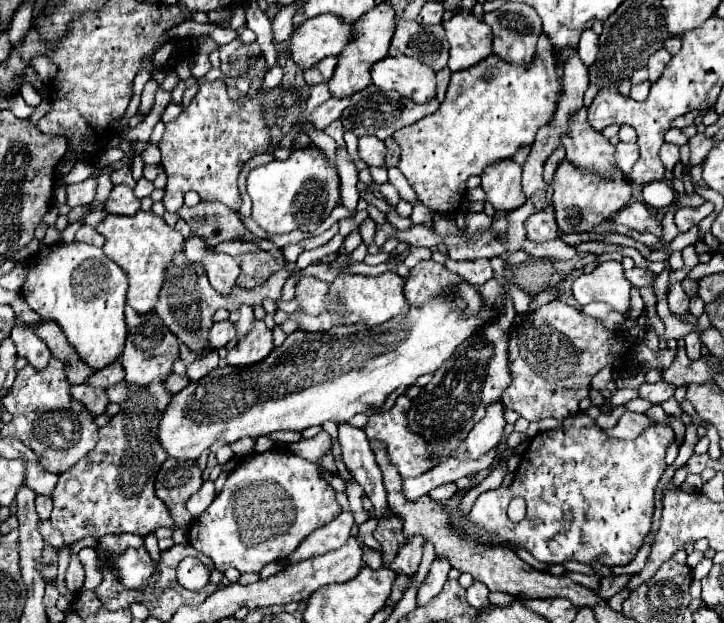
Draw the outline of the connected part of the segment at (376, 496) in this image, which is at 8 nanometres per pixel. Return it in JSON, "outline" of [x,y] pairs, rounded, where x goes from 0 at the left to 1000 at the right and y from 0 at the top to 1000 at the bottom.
{"outline":[[[470,679],[467,705],[481,756],[500,778],[503,791],[511,798],[519,827],[525,833],[530,827],[530,817],[536,817],[536,804],[533,804],[533,788],[528,782],[528,759],[517,740],[503,689],[486,685],[481,679]]]}

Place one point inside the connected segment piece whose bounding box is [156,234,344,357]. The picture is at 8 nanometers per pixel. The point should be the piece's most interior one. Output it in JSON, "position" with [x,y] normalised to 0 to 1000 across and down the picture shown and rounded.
{"position":[258,485]}

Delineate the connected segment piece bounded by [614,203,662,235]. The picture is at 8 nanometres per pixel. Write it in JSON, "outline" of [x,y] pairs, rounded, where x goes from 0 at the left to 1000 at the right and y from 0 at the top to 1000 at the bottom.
{"outline":[[[870,326],[865,335],[859,335],[851,352],[851,358],[867,361],[884,374],[903,374],[903,377],[914,377],[914,364],[912,358],[901,348],[901,342],[892,335],[890,326]]]}

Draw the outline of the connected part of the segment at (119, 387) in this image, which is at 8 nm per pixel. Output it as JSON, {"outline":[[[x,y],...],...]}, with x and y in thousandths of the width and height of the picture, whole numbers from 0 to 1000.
{"outline":[[[173,612],[146,624],[146,632],[155,647],[169,647],[177,640],[177,621]]]}

